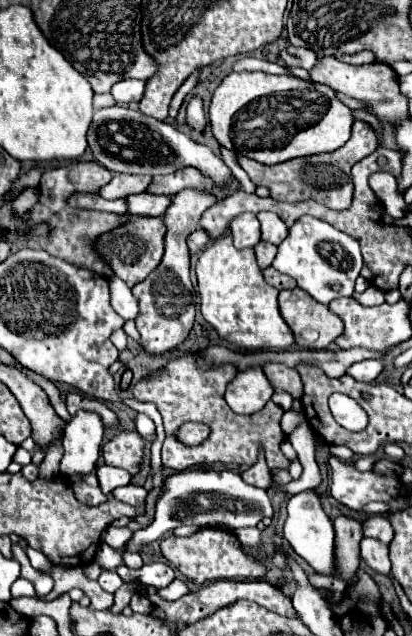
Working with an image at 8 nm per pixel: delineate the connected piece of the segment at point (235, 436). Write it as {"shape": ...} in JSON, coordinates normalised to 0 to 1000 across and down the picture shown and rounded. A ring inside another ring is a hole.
{"shape":[[[478,552],[434,558],[425,564],[415,564],[396,580],[400,586],[391,593],[352,593],[342,596],[328,608],[323,608],[323,624],[337,631],[371,631],[396,656],[396,671],[400,671],[400,697],[396,697],[396,731],[410,737],[430,737],[430,741],[449,741],[468,731],[517,731],[517,728],[570,728],[570,731],[619,731],[624,725],[624,709],[629,703],[643,706],[643,719],[648,719],[648,731],[653,737],[697,737],[701,734],[701,722],[682,712],[677,697],[687,693],[687,678],[677,671],[687,643],[677,637],[667,637],[663,631],[653,631],[633,646],[614,649],[614,653],[575,653],[561,649],[556,637],[541,627],[546,608],[561,599],[561,593],[570,593],[570,574],[551,571],[551,574],[527,574],[517,580],[478,580],[468,558]],[[454,662],[483,662],[512,671],[512,687],[473,703],[473,706],[454,706],[454,700],[434,700],[434,693],[425,693],[425,675],[434,675],[439,665]]]}

